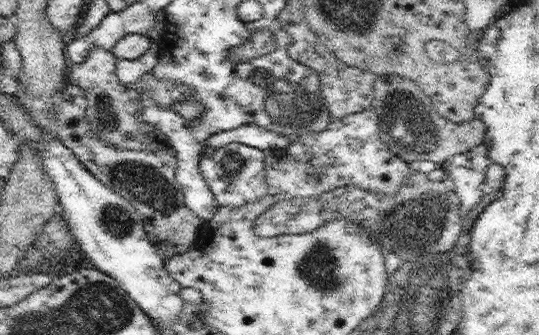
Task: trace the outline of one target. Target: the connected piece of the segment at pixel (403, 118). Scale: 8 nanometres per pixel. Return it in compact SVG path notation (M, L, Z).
M384 74L376 78L374 100L370 108L379 115L382 141L404 161L416 164L434 161L444 166L452 157L484 143L487 125L474 117L470 122L456 123L442 117L421 87L410 78Z

